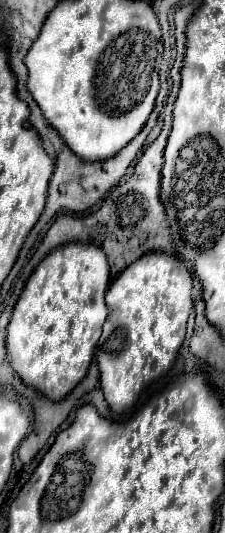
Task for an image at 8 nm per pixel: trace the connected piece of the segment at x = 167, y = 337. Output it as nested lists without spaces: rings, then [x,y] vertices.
[[[147,253],[131,263],[107,289],[109,317],[95,355],[101,371],[101,389],[113,413],[123,413],[131,407],[143,387],[175,363],[193,309],[191,287],[191,271],[181,259],[167,253]]]

